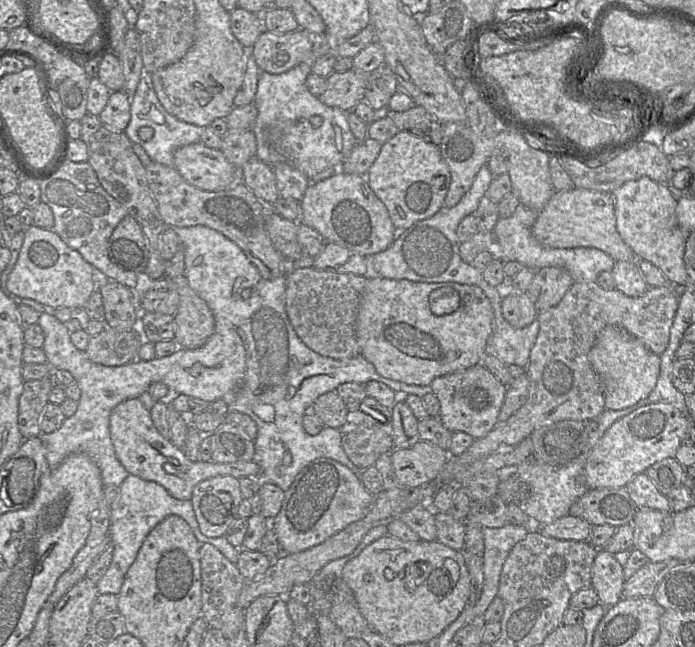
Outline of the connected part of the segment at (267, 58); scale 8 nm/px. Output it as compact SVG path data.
M301 28L286 33L263 30L252 46L252 55L261 71L281 74L309 58L313 46L312 35L318 34L309 34Z

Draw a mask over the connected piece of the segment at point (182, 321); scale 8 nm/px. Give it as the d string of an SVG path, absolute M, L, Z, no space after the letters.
M184 275L171 278L179 294L174 340L180 348L203 346L215 330L215 319L207 303L189 286Z

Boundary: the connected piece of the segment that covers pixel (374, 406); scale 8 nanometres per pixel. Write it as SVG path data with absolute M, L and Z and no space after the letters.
M366 396L357 409L350 410L339 429L342 447L348 458L359 470L373 466L380 455L394 449L391 408L381 405L373 397Z

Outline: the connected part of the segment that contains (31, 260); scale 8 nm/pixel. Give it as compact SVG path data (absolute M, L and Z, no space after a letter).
M29 226L18 259L6 282L7 290L19 297L32 299L50 309L66 307L83 310L96 290L94 267L75 249L70 248L53 229Z

